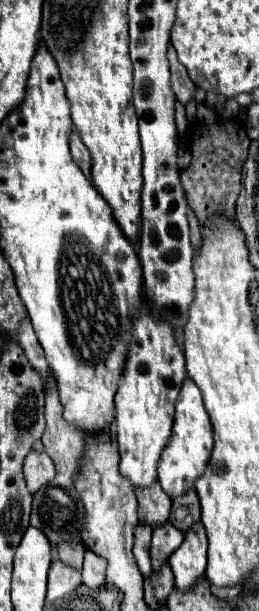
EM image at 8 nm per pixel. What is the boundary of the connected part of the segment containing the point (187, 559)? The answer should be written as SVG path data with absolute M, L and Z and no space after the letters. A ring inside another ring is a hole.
M196 522L184 532L184 542L168 558L168 562L174 570L176 586L180 590L194 586L194 582L200 576L204 576L204 572L206 572L206 548L208 548L208 542L206 542L204 526L202 526L202 522Z

